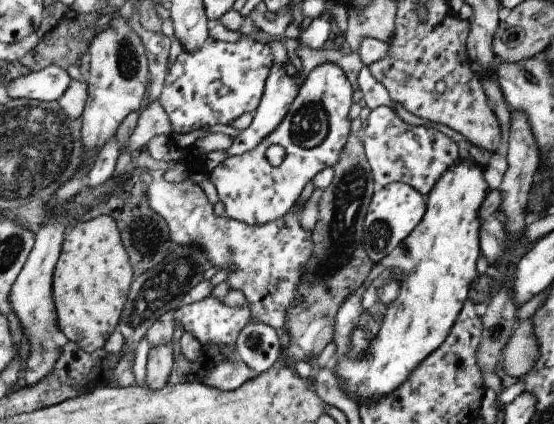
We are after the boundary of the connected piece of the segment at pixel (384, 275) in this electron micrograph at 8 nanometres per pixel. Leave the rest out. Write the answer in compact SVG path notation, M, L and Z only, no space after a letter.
M467 159L457 160L453 164L450 164L449 168L444 170L443 174L433 183L431 190L427 193L426 209L418 225L389 254L386 254L379 262L372 263L372 269L369 271L364 283L349 296L346 296L342 305L339 307L334 318L334 331L332 336L336 351L333 356L334 358L329 363L329 368L342 384L340 386L341 390L357 405L360 405L360 402L369 402L381 398L383 395L389 394L396 386L399 386L404 381L404 378L407 378L407 375L445 340L451 326L454 325L463 301L467 298L469 284L477 276L475 273L475 260L480 255L478 245L478 232L480 227L478 210L486 193L489 191L487 183L483 179L483 171L482 167Z

